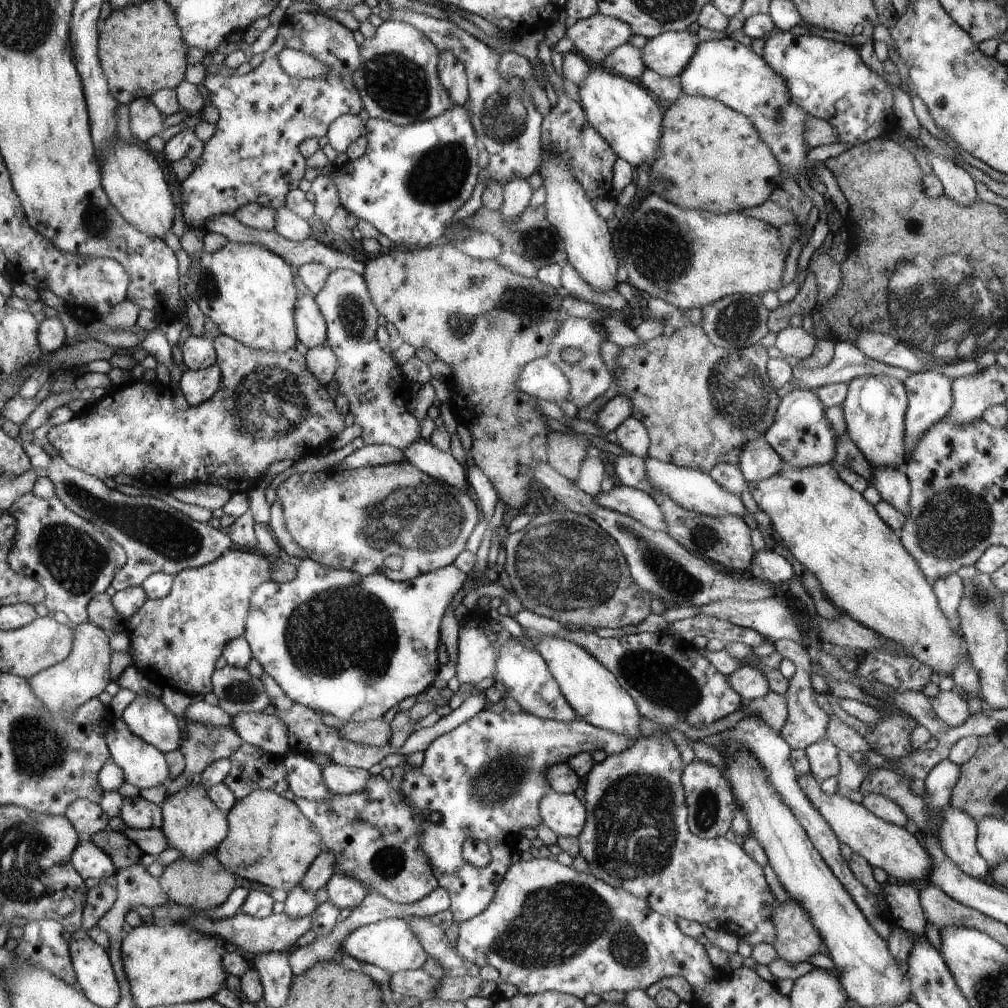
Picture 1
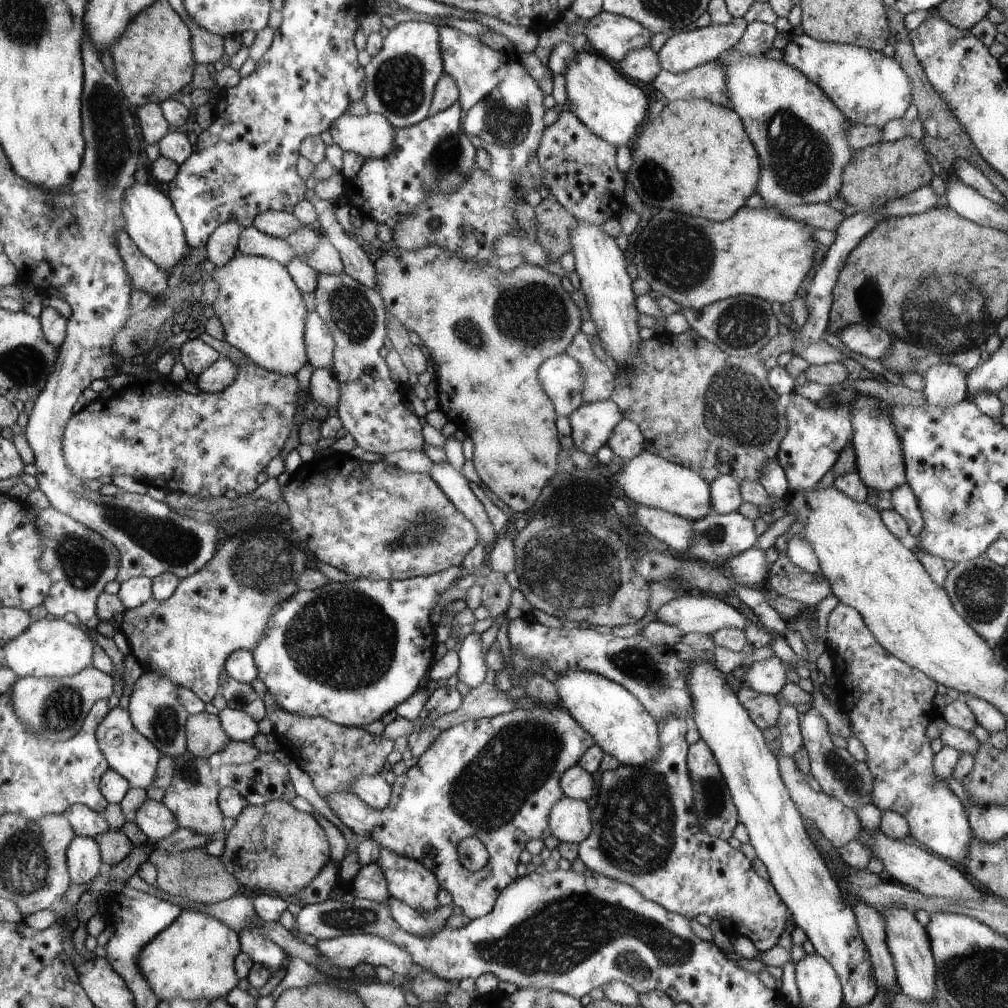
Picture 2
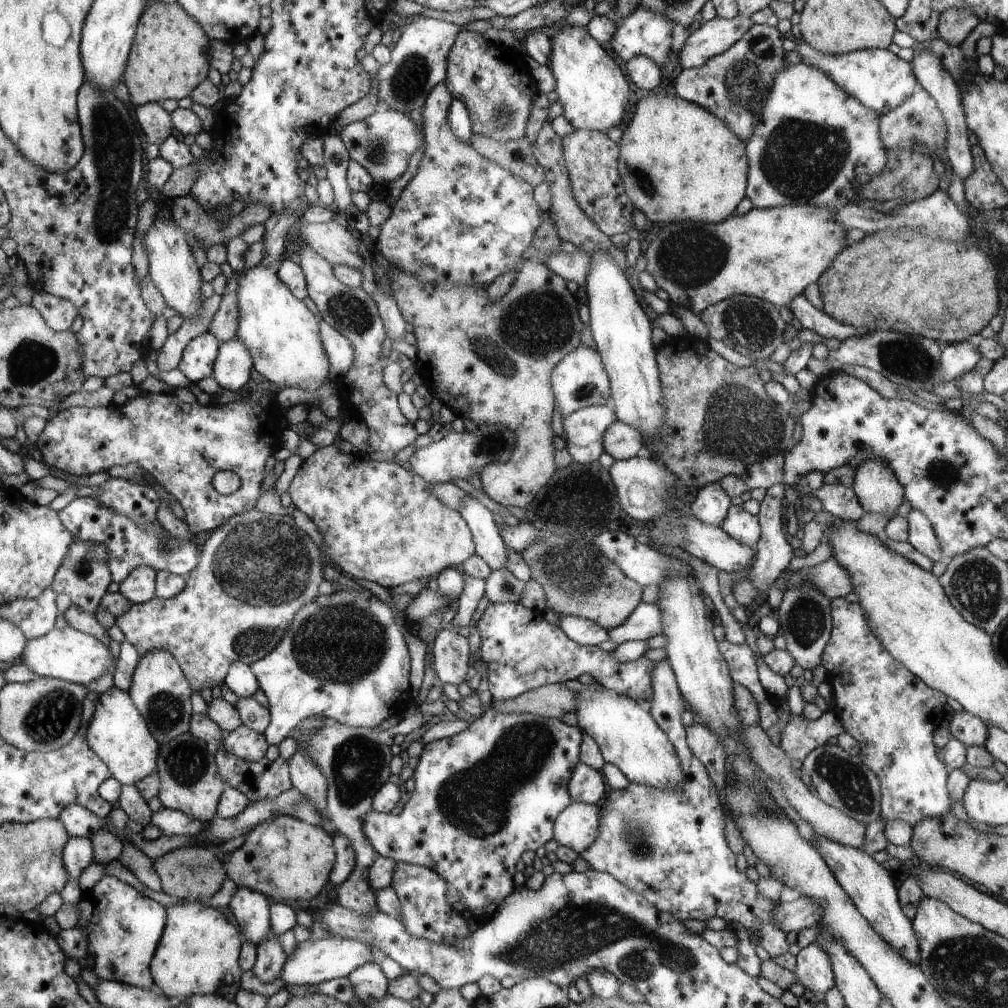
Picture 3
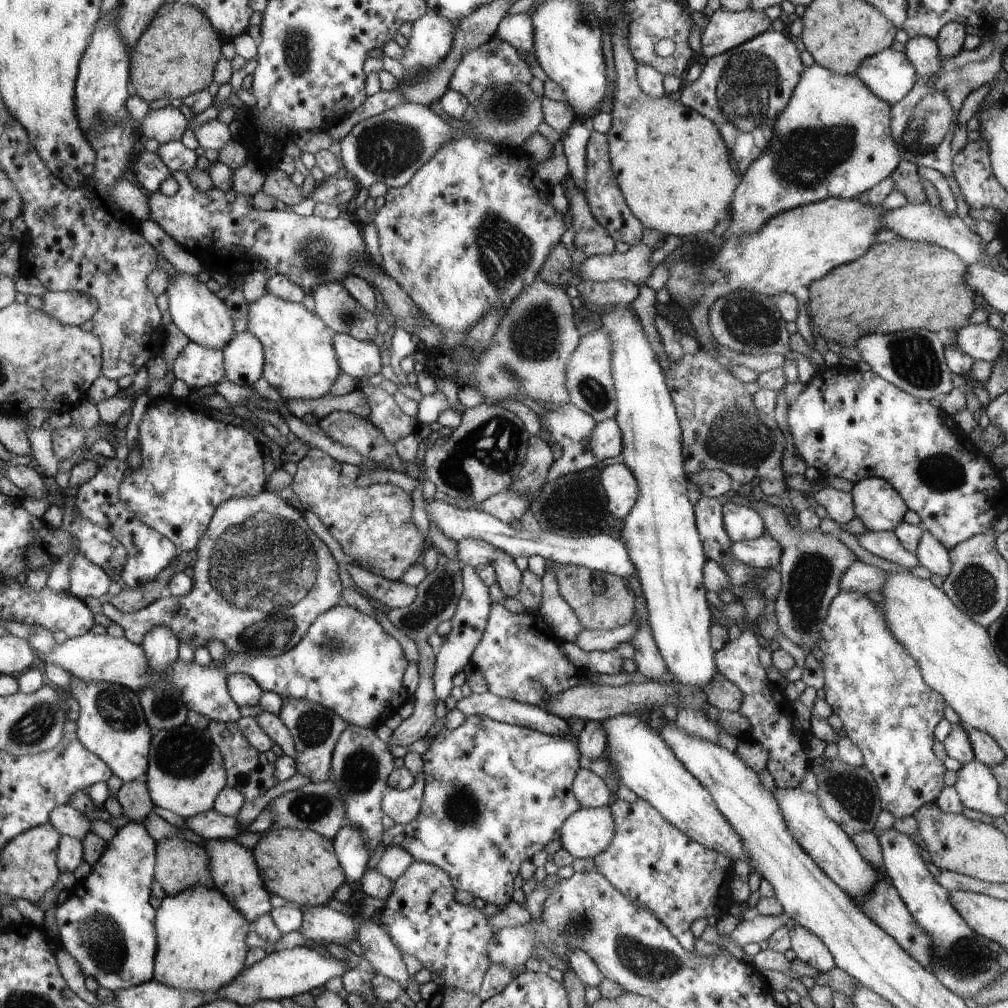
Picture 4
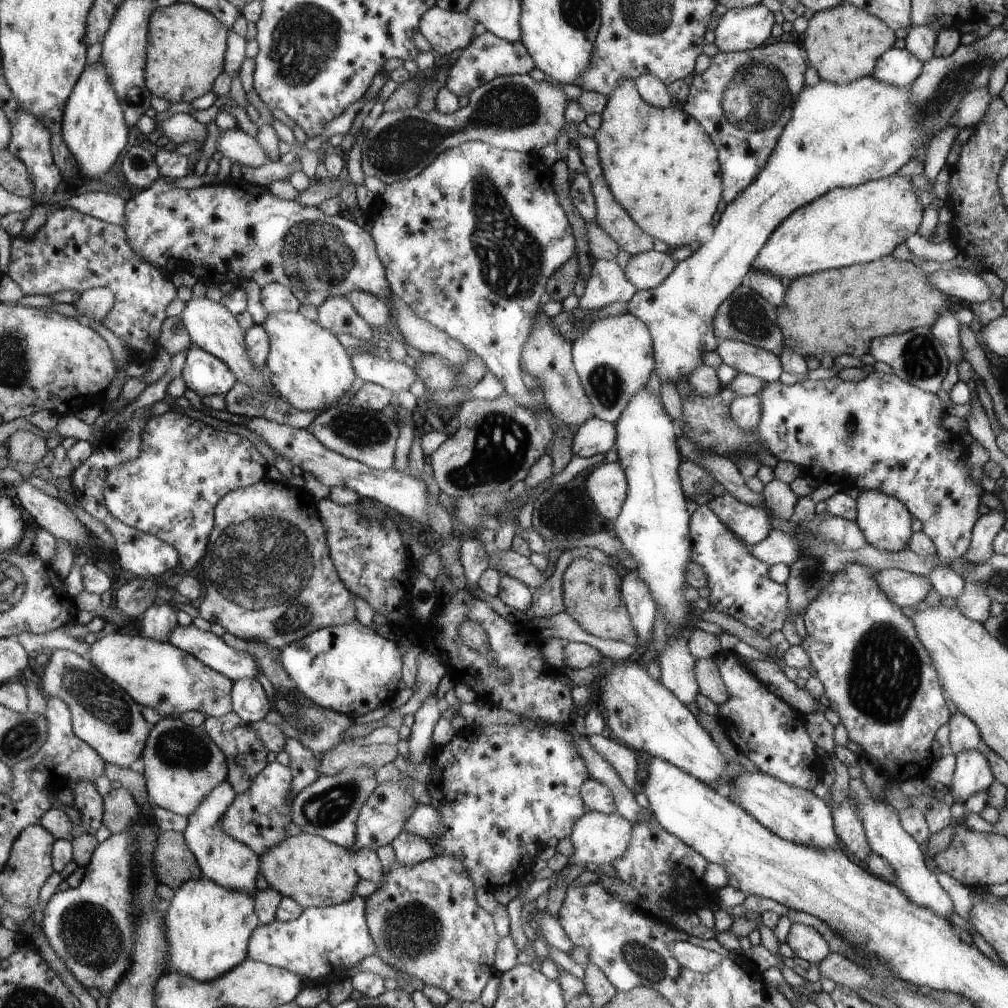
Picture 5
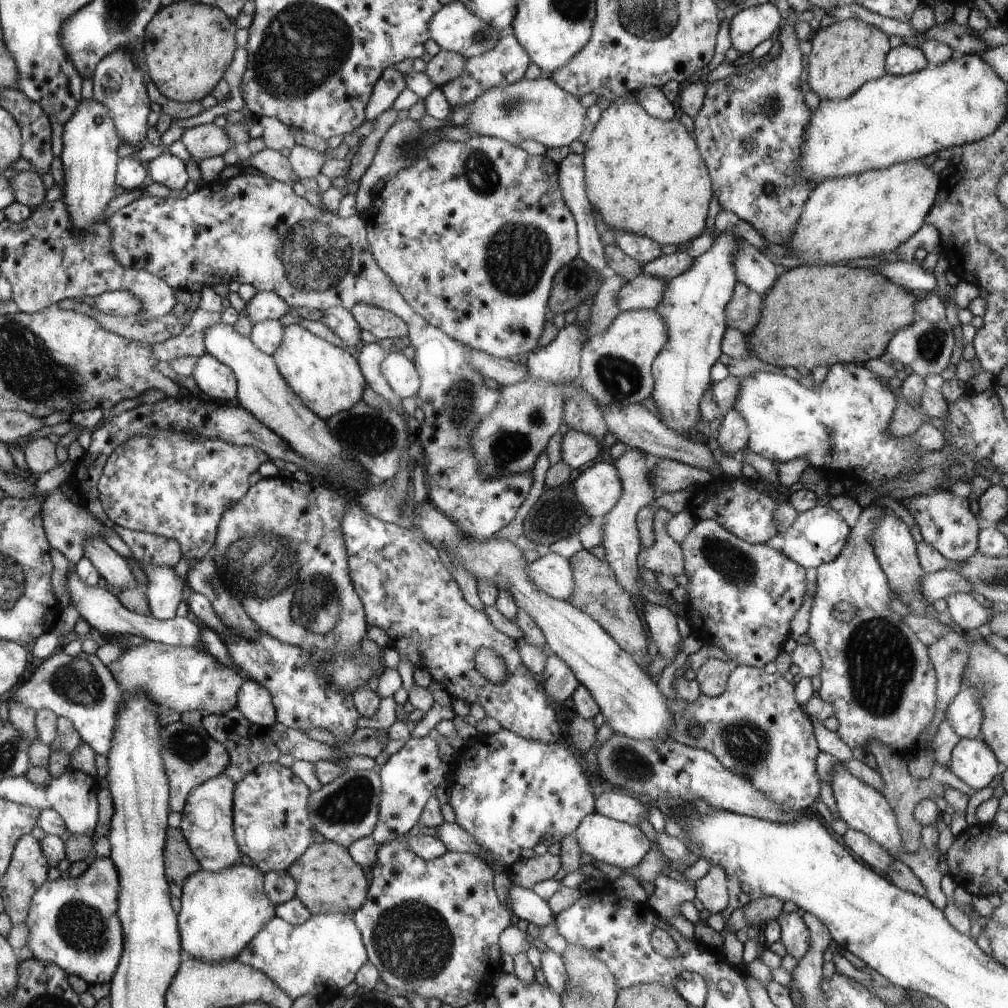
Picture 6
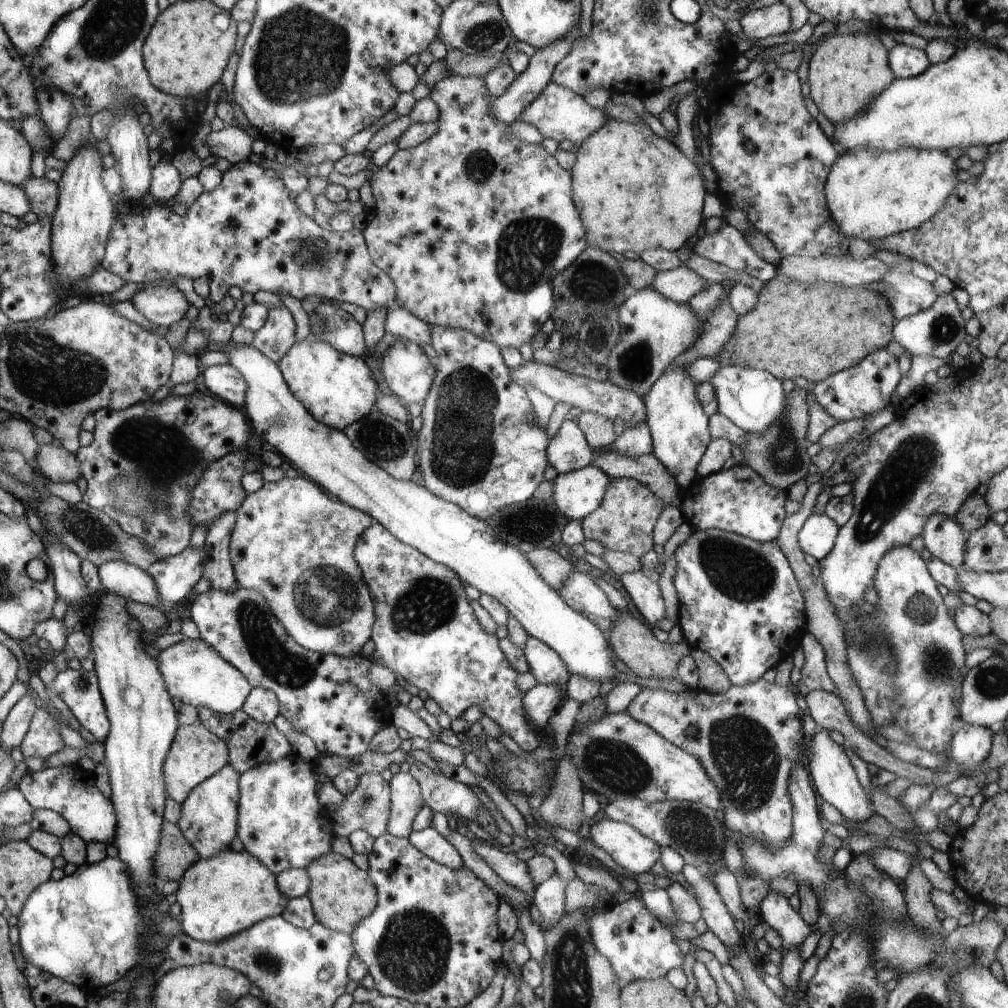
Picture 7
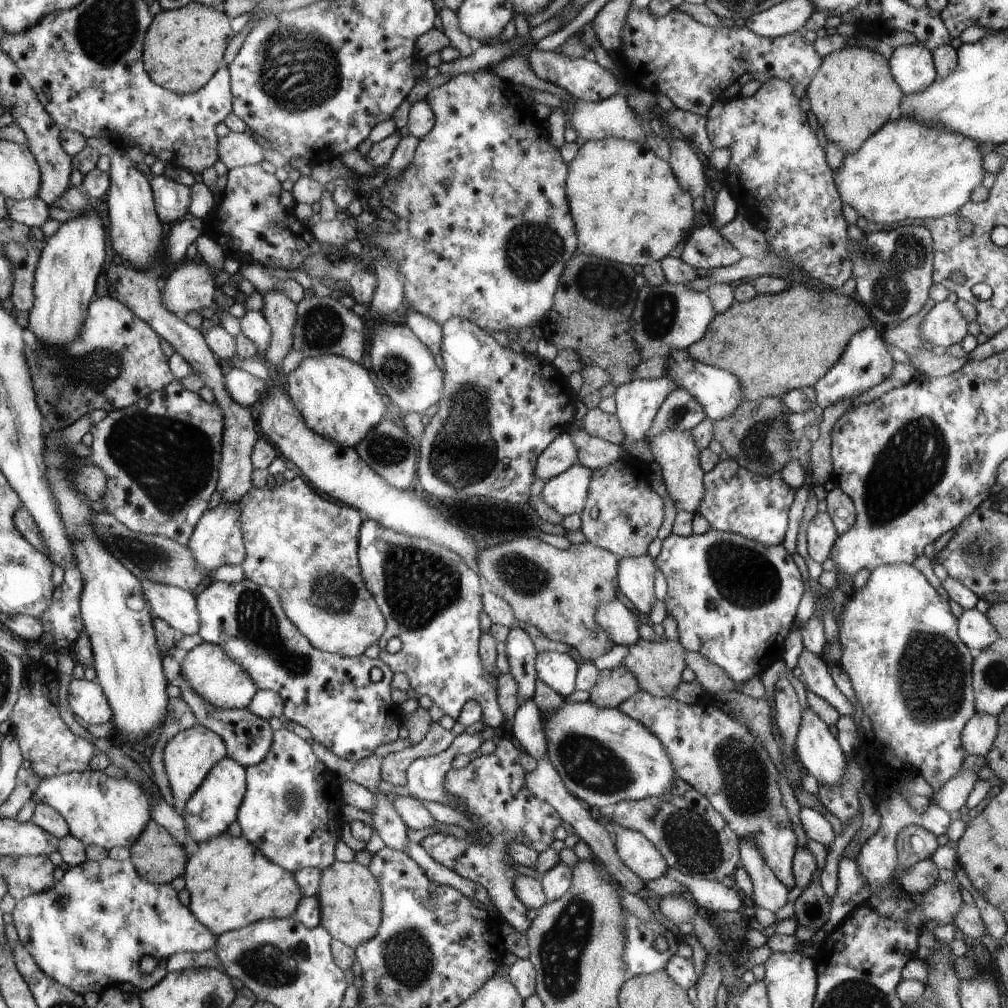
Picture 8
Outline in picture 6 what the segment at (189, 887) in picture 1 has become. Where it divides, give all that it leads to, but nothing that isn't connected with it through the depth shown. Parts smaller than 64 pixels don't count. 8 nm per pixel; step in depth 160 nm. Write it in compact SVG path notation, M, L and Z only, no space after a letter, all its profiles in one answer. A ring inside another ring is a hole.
M168 828L168 842L164 850L165 876L170 883L182 886L185 880L201 870L201 861L189 847L180 828Z

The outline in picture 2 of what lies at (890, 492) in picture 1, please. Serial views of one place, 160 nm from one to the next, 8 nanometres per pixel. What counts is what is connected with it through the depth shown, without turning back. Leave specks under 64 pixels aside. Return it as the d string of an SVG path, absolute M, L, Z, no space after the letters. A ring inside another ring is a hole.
M909 484L899 486L889 496L893 509L908 523L910 536L916 538L924 528L923 516L918 501Z

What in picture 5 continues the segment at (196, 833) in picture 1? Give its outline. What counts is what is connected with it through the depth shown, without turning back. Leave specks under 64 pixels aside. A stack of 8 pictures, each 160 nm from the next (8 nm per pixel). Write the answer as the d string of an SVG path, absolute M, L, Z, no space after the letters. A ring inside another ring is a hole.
M178 716L163 717L149 732L144 754L148 799L152 806L190 818L205 796L228 780L228 758L202 727L187 725Z

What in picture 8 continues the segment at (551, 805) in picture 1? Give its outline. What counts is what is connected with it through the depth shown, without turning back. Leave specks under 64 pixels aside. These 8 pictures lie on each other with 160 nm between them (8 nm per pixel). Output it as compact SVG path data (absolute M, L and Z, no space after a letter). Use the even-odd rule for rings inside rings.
M615 827L613 832L618 858L642 881L666 876L668 862L648 837L623 827Z

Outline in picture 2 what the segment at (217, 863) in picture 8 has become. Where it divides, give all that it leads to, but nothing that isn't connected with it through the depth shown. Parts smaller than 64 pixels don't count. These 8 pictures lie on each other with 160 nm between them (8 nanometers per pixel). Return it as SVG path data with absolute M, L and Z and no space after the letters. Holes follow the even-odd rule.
M184 909L174 922L165 928L160 935L156 935L141 950L140 964L141 972L149 981L153 991L161 1001L183 998L187 1001L217 998L225 998L233 988L238 986L240 977L236 971L236 958L241 952L241 941L239 934L230 928L225 921L217 917L207 915L202 911Z

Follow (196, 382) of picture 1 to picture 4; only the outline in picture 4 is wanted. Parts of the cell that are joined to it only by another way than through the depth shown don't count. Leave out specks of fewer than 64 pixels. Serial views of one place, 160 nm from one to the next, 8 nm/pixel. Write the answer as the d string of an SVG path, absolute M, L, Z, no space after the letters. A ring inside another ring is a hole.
M248 330L237 333L222 351L225 378L240 386L252 387L265 370L265 349L261 340Z

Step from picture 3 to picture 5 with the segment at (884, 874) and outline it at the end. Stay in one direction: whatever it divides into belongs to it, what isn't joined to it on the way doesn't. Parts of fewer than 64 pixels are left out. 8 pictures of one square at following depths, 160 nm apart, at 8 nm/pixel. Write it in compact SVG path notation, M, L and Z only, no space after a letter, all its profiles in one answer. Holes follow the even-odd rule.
M745 771L738 775L731 788L725 795L779 837L819 849L843 849L835 832L830 808L814 793L786 784L760 771Z

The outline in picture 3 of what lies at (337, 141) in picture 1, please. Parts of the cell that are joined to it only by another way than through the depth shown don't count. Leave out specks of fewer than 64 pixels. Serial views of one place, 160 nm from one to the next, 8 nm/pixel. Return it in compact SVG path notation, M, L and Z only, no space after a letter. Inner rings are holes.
M378 109L377 112L342 128L340 134L349 158L366 168L376 185L388 186L408 170L408 160L422 148L425 132L408 113L392 109Z

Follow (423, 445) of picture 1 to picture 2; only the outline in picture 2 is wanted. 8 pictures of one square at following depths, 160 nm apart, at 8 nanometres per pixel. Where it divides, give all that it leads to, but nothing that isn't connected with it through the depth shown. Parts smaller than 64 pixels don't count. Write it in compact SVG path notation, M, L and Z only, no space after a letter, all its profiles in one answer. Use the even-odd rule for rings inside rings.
M447 462L446 464L434 463L429 475L437 481L437 484L445 491L445 495L465 514L466 518L473 522L477 532L480 533L479 542L488 552L496 540L497 533L482 503L470 489L469 481L462 474L462 470L454 470Z

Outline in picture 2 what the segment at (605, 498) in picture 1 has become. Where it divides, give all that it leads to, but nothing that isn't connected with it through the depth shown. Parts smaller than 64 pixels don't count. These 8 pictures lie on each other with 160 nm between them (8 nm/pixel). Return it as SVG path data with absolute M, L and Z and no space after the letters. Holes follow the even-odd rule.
M644 505L636 506L635 515L645 530L660 542L668 544L676 552L688 552L694 538L692 519Z

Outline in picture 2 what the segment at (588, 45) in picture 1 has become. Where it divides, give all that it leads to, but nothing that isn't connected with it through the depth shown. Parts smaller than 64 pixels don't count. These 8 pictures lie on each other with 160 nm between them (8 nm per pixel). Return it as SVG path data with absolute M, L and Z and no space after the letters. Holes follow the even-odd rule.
M602 11L585 28L592 50L619 63L628 52L650 47L654 33L630 17Z

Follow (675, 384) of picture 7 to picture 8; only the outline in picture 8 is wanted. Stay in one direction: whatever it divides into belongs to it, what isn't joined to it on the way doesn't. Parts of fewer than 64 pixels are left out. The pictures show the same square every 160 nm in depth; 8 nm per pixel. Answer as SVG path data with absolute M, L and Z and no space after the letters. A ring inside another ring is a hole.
M670 428L660 430L658 436L649 443L654 461L660 466L668 496L674 504L677 512L690 512L692 515L698 513L698 504L704 496L704 470L700 467L701 446L693 435L694 430L684 428Z

